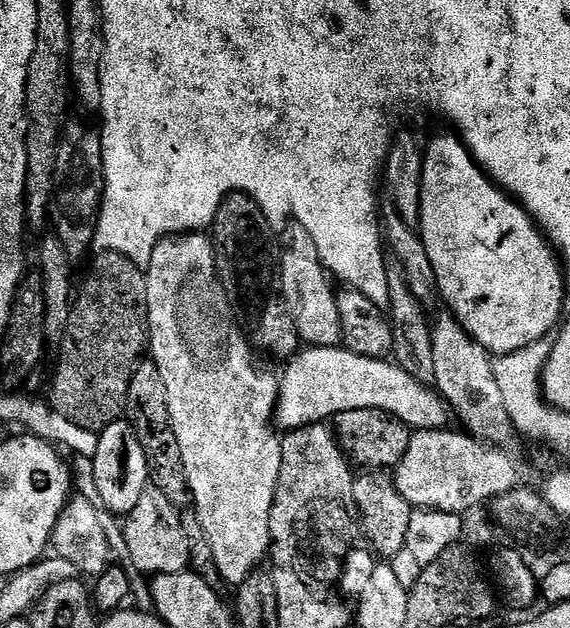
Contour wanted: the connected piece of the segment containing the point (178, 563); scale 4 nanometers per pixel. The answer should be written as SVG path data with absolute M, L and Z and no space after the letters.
M149 485L138 499L134 512L123 519L124 546L128 549L128 558L136 570L147 576L182 572L189 569L192 561L190 540L182 528L181 511L166 496L166 492L157 486Z

